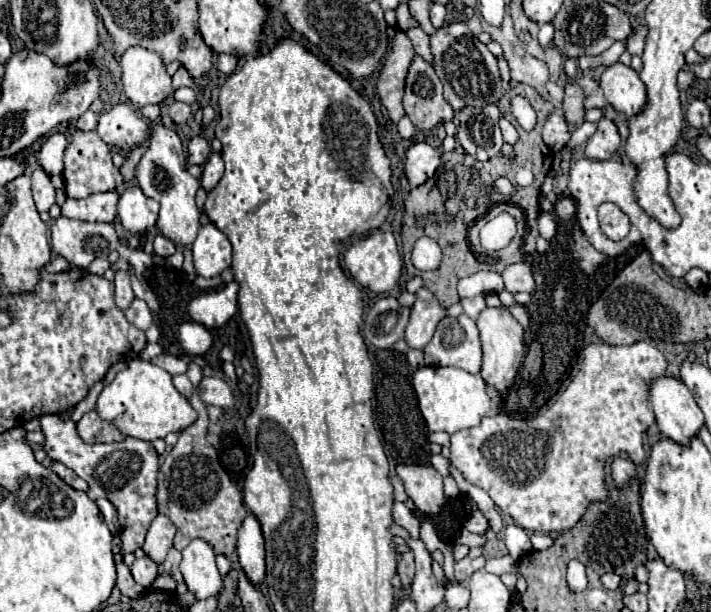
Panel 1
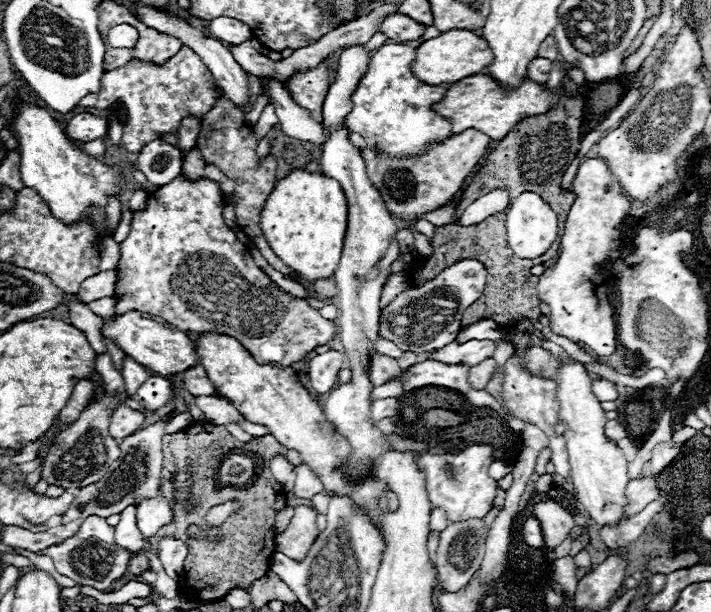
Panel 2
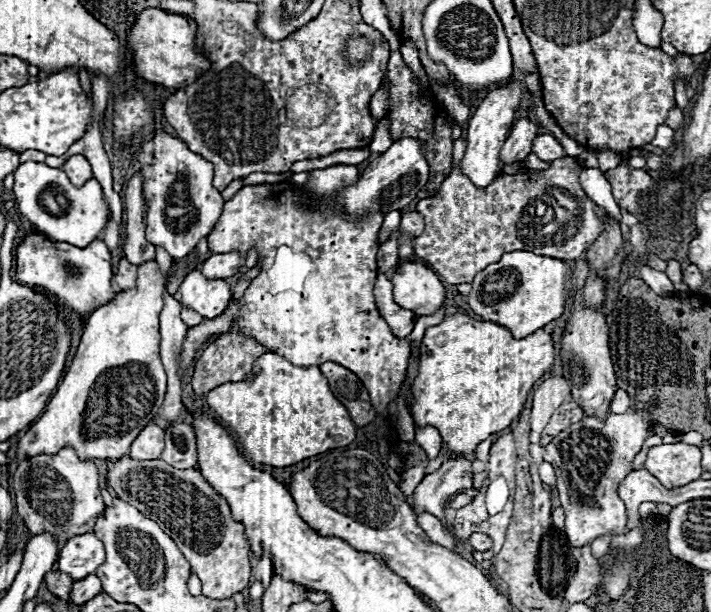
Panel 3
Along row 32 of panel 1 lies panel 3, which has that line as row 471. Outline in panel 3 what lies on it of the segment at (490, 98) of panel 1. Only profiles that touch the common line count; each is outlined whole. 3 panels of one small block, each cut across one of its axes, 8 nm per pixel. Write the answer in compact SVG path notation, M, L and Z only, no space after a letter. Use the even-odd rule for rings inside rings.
M450 456L414 490L416 510L428 510L440 518L444 514L444 502L450 496L472 488L472 476L472 462L466 456Z

